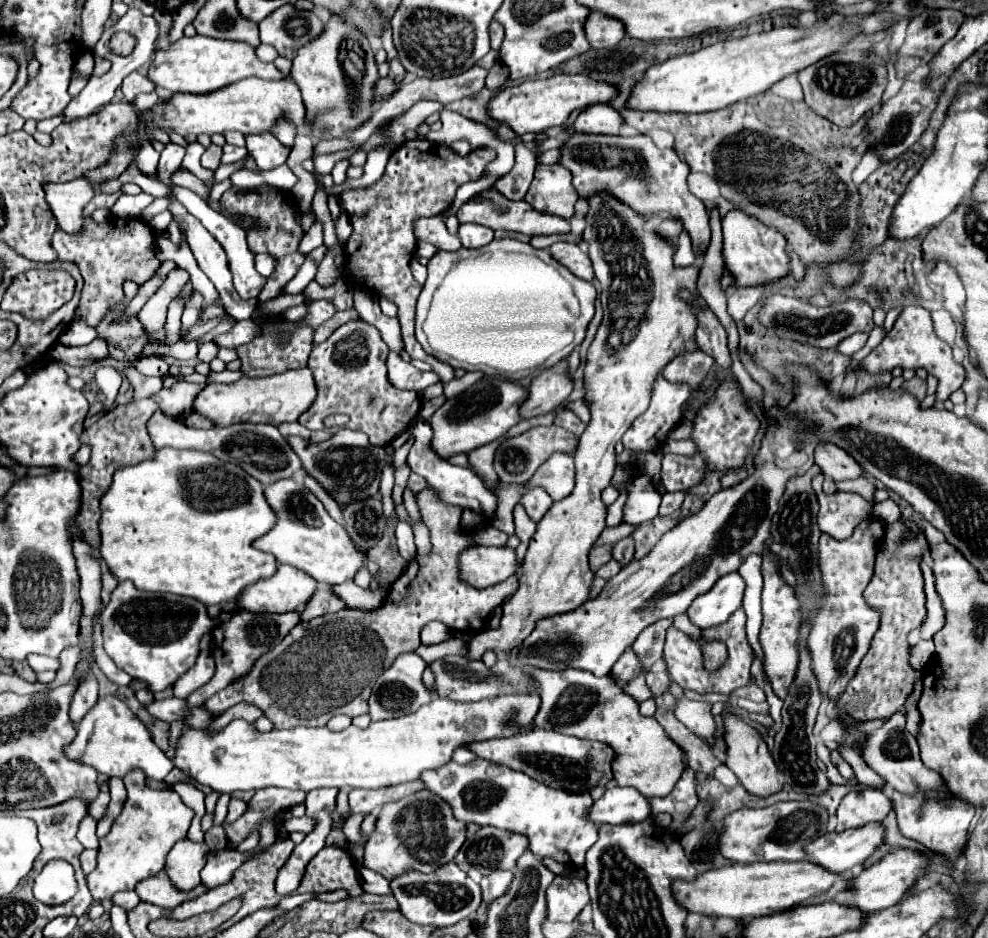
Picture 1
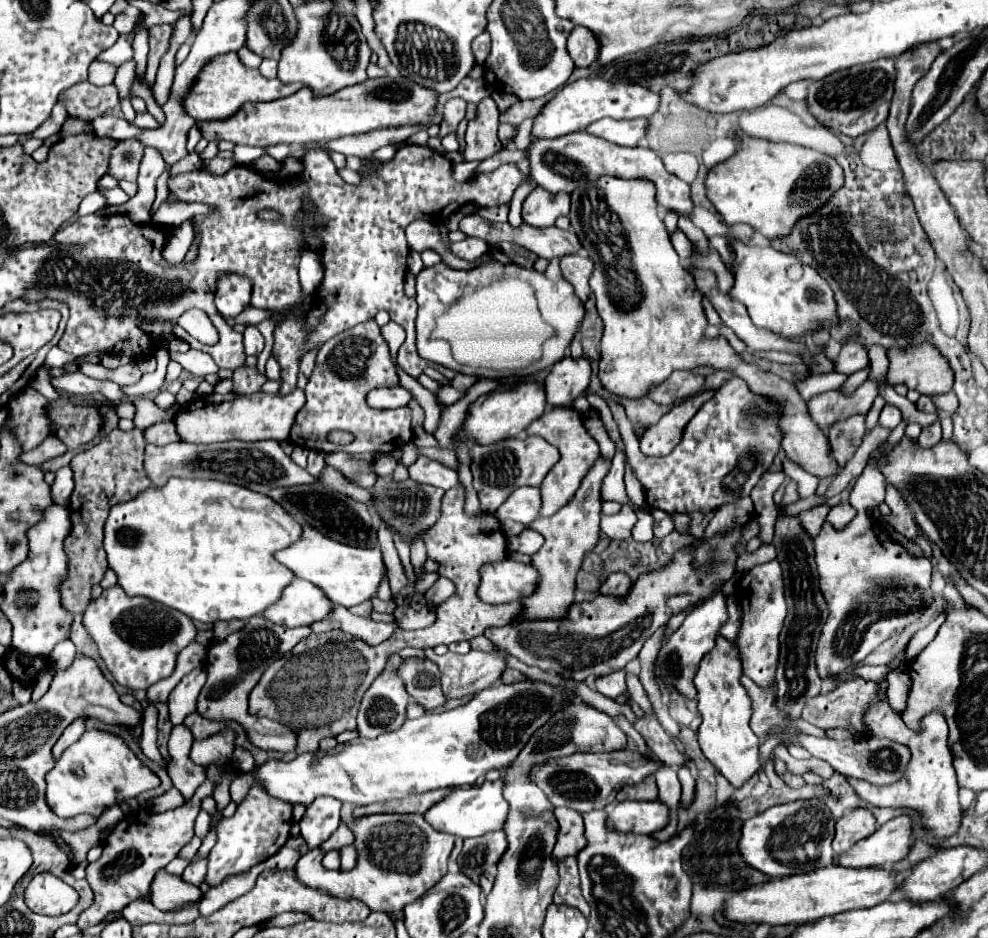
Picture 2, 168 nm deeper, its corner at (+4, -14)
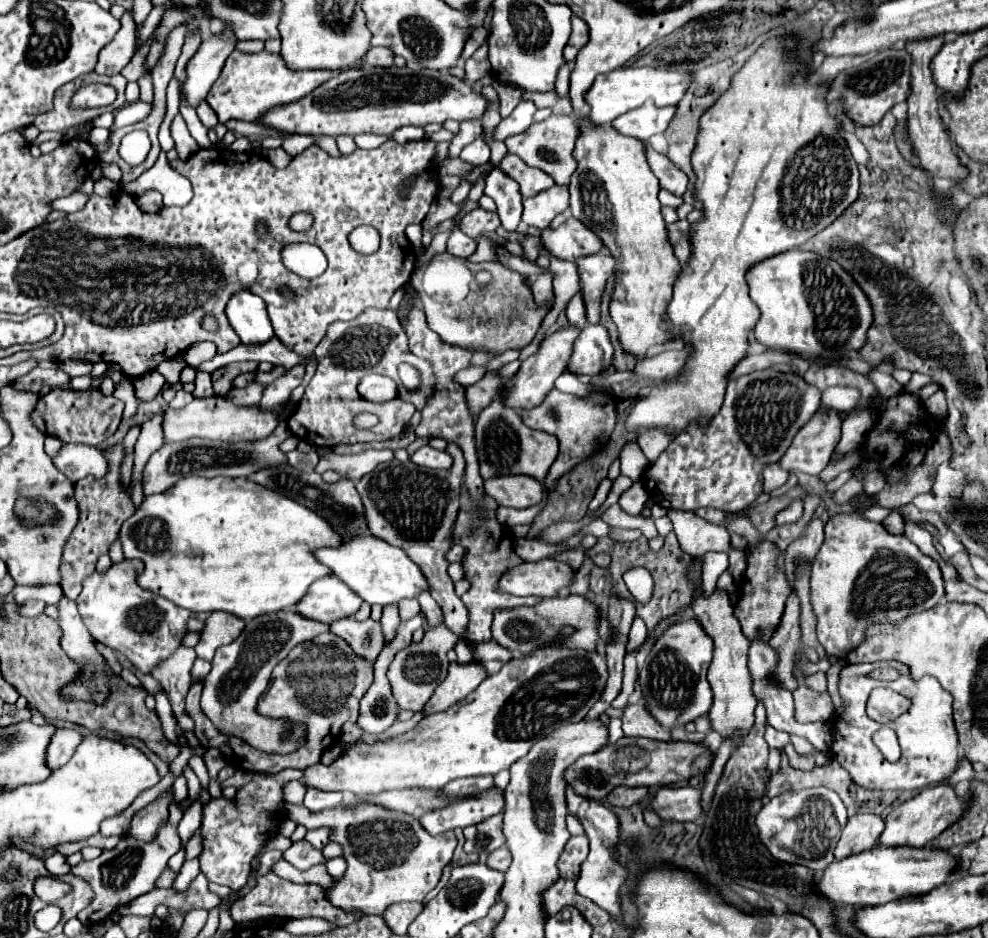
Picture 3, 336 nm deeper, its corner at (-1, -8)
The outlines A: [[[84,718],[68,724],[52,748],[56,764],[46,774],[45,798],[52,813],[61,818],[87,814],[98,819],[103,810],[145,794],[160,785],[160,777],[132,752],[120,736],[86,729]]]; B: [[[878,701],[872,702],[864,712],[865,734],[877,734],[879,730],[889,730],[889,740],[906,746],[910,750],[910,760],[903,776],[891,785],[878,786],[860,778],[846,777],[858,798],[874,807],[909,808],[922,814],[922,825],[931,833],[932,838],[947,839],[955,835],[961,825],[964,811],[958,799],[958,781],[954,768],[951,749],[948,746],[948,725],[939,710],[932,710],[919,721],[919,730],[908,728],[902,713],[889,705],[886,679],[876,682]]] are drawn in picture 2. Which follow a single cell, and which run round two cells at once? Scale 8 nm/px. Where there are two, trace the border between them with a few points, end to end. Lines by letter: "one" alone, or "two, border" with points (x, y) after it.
A: two, border (86, 729), (62, 752), (58, 761)
B: one

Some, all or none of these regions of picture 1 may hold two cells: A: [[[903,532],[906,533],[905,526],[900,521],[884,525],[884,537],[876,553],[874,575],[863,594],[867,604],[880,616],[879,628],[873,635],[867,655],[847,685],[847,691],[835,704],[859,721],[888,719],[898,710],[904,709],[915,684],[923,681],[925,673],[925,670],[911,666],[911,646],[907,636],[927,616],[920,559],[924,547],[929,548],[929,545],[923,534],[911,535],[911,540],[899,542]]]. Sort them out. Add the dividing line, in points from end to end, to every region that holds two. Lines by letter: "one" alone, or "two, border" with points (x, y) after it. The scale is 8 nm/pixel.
A: one

